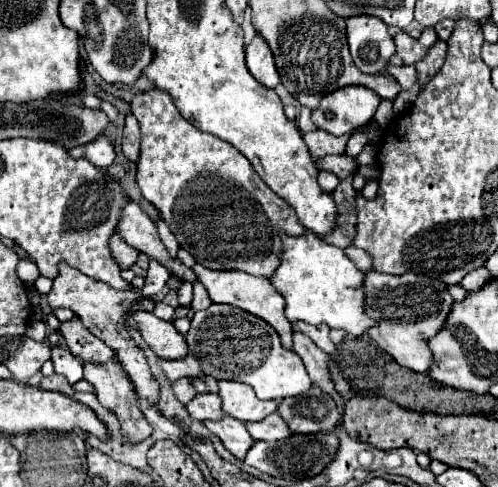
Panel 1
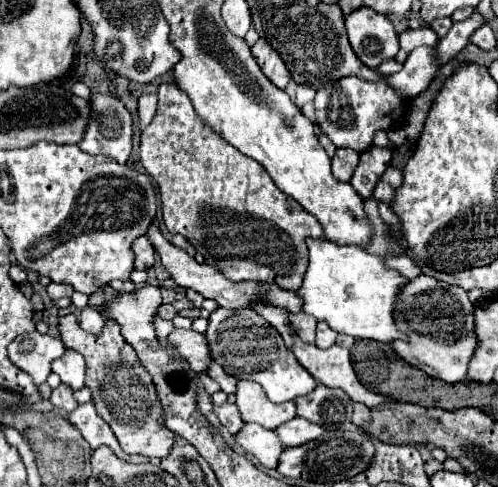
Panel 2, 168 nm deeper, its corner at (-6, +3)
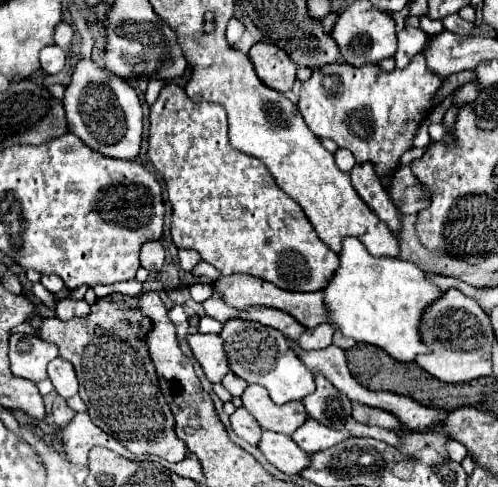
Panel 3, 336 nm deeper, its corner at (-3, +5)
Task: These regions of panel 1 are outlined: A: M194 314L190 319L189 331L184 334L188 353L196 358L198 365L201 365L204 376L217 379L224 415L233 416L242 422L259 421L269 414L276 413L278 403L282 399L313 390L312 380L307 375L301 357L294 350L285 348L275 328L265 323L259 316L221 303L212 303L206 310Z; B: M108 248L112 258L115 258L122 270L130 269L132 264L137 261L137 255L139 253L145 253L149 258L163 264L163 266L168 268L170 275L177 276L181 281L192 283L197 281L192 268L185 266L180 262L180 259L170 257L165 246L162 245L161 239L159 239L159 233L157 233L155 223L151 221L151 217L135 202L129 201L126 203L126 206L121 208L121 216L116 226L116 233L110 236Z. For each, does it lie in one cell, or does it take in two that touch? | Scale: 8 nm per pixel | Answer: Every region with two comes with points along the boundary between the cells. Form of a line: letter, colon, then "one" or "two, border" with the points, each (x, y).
A: two, border (217, 381), (219, 379), (232, 379), (246, 383), (261, 399), (275, 399), (278, 402)
B: two, border (116, 232), (127, 244), (139, 252)

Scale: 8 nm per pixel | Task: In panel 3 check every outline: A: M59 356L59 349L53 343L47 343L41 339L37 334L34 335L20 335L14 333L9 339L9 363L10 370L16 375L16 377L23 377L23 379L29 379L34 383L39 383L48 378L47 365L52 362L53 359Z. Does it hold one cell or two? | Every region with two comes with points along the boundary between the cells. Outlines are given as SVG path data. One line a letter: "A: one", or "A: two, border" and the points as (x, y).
A: one

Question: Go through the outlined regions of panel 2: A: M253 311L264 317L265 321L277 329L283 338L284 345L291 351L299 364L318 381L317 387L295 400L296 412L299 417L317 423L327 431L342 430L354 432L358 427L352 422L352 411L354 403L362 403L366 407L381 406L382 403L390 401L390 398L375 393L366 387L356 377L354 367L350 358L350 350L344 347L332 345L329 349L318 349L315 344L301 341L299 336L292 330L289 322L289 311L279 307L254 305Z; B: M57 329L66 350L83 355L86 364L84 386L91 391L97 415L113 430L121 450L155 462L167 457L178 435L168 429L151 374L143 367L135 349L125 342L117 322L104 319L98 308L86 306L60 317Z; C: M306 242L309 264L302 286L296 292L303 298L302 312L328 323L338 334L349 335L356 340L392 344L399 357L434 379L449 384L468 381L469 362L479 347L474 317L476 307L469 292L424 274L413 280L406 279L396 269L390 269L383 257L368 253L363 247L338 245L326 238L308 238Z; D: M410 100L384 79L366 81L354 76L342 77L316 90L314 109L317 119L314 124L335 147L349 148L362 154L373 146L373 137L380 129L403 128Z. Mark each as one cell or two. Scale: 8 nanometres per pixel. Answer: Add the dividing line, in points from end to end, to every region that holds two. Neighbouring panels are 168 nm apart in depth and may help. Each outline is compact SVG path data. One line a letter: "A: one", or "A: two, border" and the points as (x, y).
A: two, border (318, 384), (338, 387), (354, 402)
B: two, border (73, 310), (76, 322), (91, 334), (97, 334), (102, 329), (103, 323), (106, 320)
C: two, border (410, 280), (397, 296), (394, 312), (395, 324), (407, 338), (395, 340), (392, 344)
D: one

